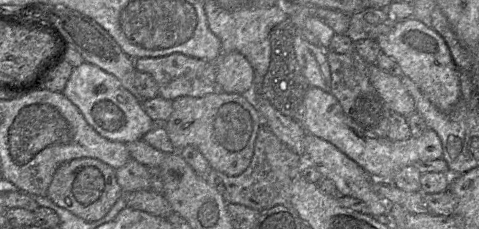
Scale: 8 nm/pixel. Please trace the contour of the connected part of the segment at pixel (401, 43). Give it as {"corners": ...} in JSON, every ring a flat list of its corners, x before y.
{"corners":[[409,17,376,39,381,51,393,58,424,96,441,112,450,113,461,99,460,70,453,61,444,38,431,26]]}

